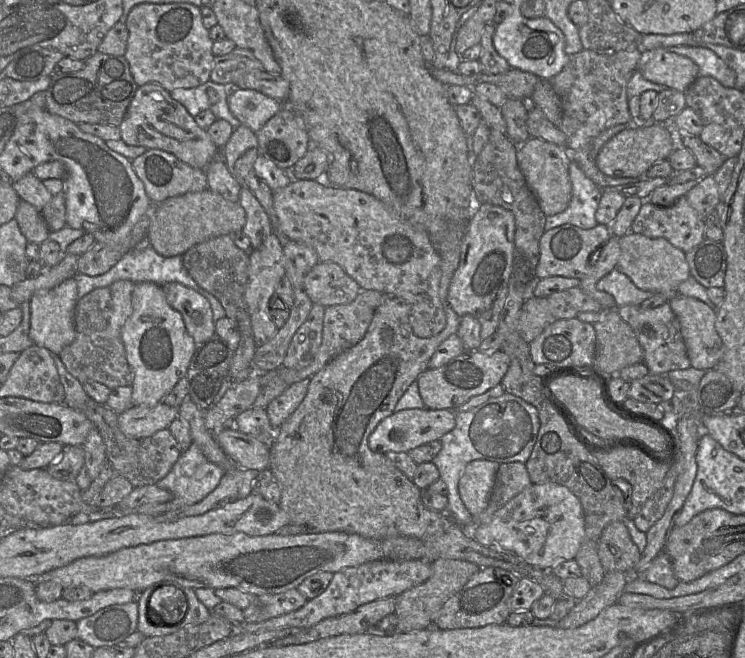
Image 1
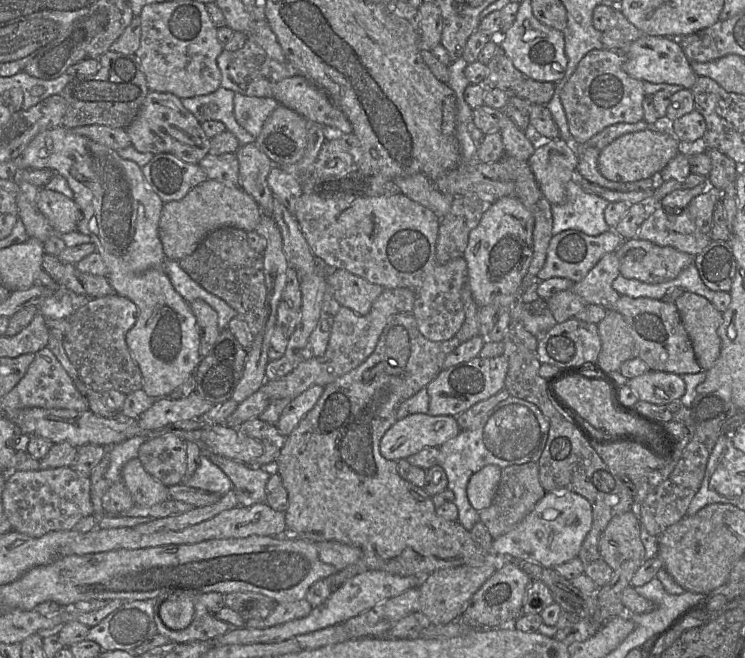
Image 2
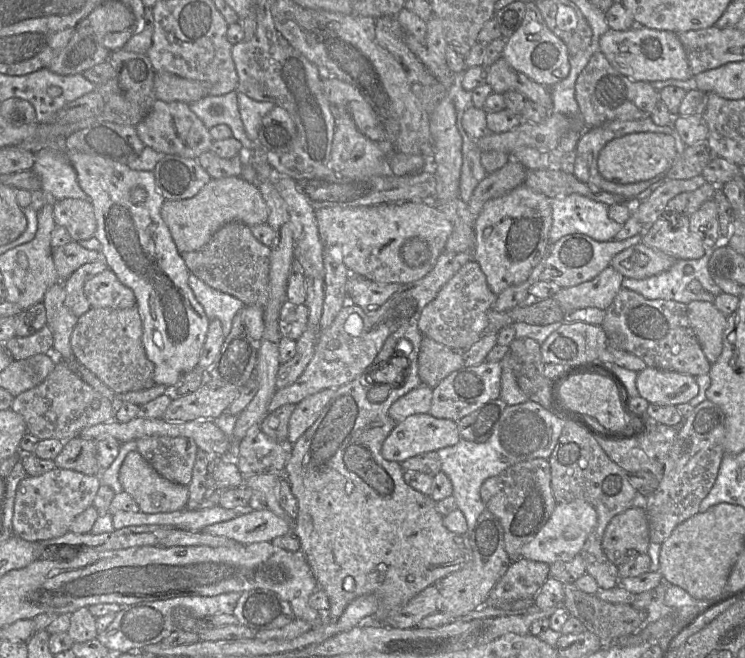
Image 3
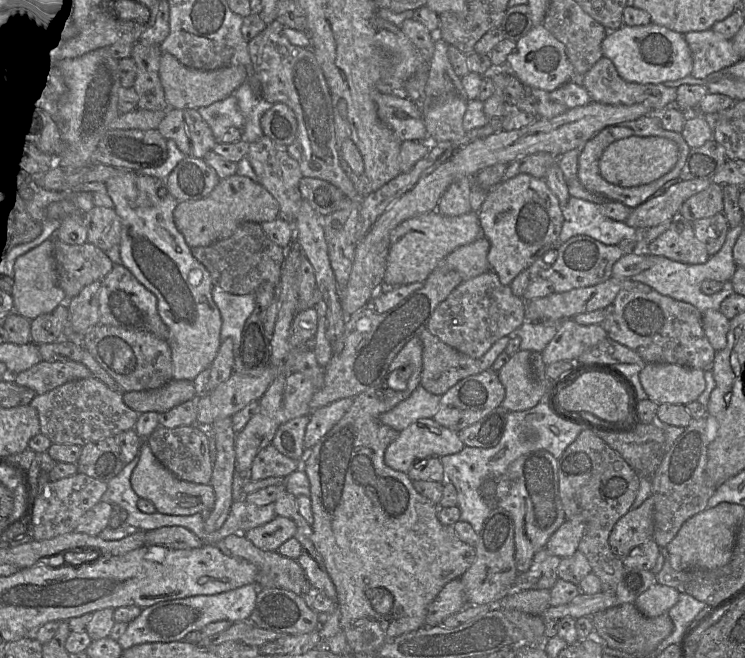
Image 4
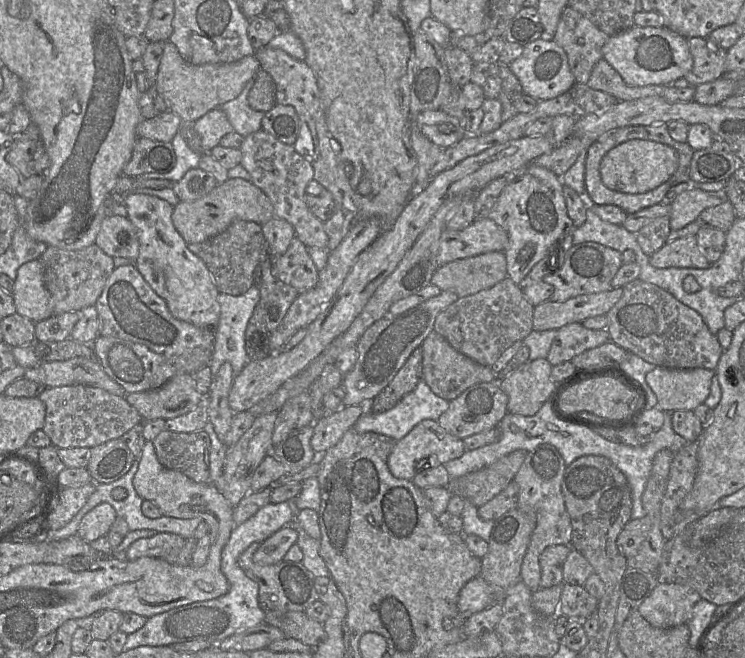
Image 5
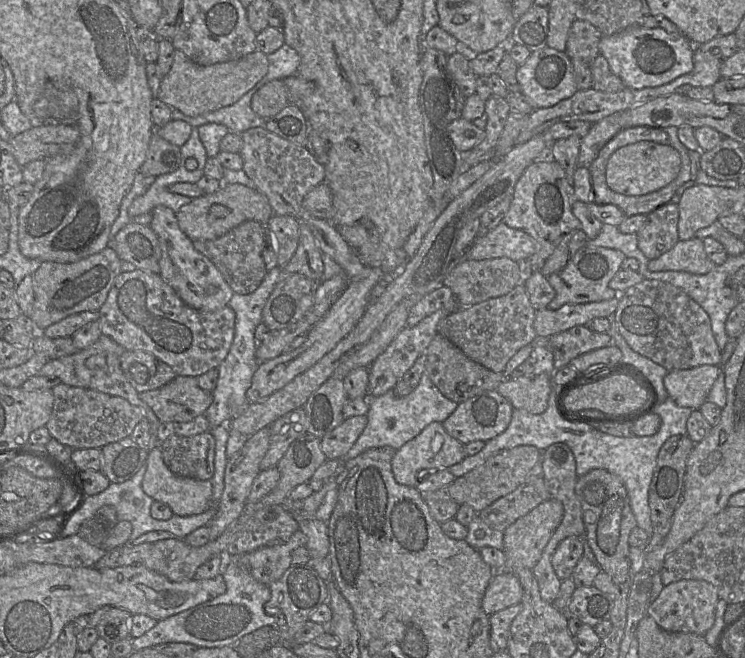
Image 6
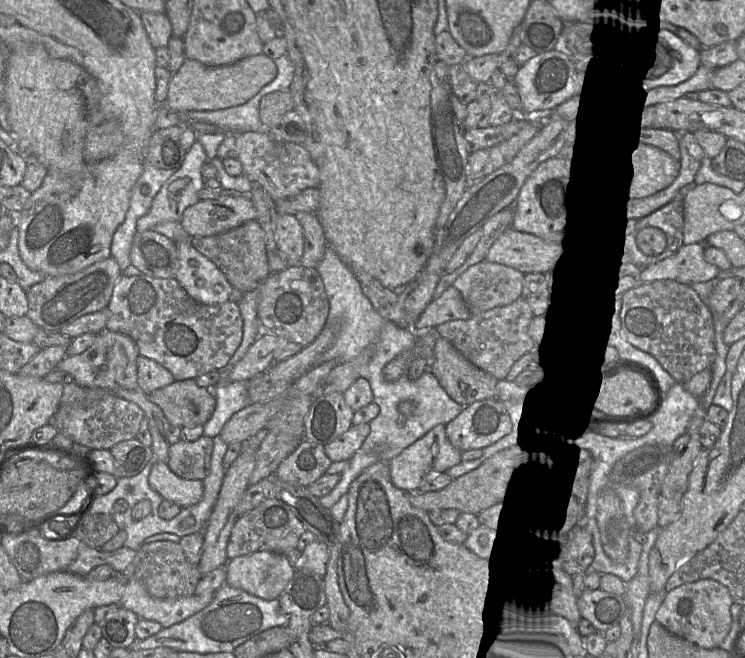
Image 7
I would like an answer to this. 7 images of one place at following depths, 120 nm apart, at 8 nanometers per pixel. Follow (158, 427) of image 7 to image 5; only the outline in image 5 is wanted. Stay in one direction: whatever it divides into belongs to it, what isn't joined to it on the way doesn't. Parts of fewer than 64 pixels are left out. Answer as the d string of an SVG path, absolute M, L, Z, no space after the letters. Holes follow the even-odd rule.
M85 357L40 362L37 366L28 368L24 378L47 388L82 384L98 387L121 397L127 395L124 388L108 376L98 360Z

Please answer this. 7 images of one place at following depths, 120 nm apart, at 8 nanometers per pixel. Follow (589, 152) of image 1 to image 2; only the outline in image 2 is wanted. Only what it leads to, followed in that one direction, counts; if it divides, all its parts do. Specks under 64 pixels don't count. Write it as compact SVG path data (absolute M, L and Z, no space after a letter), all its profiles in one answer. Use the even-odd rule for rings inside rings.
M644 120L635 123L620 122L610 125L598 132L582 145L574 145L577 149L578 165L576 173L589 182L600 187L620 192L628 192L639 189L639 183L627 184L627 182L613 182L606 179L598 170L597 161L600 150L610 144L618 137L637 131L647 130L655 127Z

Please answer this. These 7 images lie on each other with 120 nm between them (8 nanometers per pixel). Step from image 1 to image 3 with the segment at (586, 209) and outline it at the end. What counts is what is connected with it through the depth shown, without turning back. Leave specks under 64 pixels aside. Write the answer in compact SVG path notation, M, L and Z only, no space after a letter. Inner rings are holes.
M580 194L550 199L552 225L549 246L574 233L585 234L599 242L613 240L622 225L608 216L608 206Z

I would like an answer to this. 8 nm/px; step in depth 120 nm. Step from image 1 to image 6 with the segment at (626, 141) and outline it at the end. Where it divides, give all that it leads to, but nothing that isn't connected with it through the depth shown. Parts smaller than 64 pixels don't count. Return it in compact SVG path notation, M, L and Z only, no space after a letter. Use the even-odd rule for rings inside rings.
M639 141L619 148L610 156L606 165L606 183L617 193L641 196L670 184L678 176L680 168L680 155L670 145Z

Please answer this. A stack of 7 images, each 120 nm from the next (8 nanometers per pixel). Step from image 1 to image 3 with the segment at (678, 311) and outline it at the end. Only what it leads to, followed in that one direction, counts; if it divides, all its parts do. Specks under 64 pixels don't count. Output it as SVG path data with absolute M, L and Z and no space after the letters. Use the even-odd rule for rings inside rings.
M692 301L687 304L690 325L708 361L713 364L723 349L727 317L713 303Z

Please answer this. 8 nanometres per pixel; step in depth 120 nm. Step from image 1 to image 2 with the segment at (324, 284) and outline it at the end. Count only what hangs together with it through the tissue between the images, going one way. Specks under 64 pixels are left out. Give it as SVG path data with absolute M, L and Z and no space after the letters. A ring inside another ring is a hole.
M330 269L326 283L342 307L350 308L359 315L368 314L375 299L385 289L345 269Z

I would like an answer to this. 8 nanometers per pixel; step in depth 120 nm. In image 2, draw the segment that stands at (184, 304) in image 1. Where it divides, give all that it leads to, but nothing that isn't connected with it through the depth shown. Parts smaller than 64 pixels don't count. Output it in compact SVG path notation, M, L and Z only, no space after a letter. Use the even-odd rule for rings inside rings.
M195 300L189 305L198 325L200 334L199 354L202 358L208 354L219 336L218 314L203 300Z

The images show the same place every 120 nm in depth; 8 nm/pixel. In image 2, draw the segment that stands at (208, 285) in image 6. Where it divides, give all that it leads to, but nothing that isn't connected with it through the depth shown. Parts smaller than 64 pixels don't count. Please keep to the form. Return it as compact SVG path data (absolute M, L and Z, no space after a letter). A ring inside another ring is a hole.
M64 126L38 134L19 157L21 169L50 169L62 175L73 191L73 200L82 212L78 232L88 235L101 255L115 293L130 299L138 307L135 325L126 334L126 343L142 373L142 390L153 398L168 397L189 376L194 375L200 361L200 334L189 303L174 289L161 266L166 259L158 234L164 202L151 189L142 168L131 160Z

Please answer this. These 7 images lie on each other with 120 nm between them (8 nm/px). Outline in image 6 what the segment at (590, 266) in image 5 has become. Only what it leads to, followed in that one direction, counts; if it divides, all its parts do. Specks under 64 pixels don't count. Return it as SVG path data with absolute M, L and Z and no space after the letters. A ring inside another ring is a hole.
M596 246L580 248L562 270L548 276L555 290L555 297L548 308L557 310L565 304L598 302L620 295L610 287L610 281L622 269L625 259L626 256L619 250Z

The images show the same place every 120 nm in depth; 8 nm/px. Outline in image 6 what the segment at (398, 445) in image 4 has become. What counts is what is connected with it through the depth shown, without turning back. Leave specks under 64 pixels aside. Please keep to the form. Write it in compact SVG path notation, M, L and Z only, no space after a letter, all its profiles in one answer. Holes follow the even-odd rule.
M432 422L419 435L396 450L392 459L392 472L399 484L417 488L419 482L430 473L448 469L466 456L465 445L450 436L442 423Z

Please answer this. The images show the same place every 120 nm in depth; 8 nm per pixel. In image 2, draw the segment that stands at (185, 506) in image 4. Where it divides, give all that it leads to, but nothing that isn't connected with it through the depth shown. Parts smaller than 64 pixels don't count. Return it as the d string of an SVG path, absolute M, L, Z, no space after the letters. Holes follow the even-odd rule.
M138 457L123 466L122 481L137 505L152 506L170 499L168 487L151 476Z

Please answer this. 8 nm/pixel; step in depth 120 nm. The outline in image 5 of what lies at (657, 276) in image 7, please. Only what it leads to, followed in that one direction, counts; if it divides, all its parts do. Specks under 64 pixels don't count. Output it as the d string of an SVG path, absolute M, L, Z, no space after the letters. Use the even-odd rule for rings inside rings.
M695 236L675 239L666 243L649 258L656 268L697 268L707 269L711 263L697 244Z

